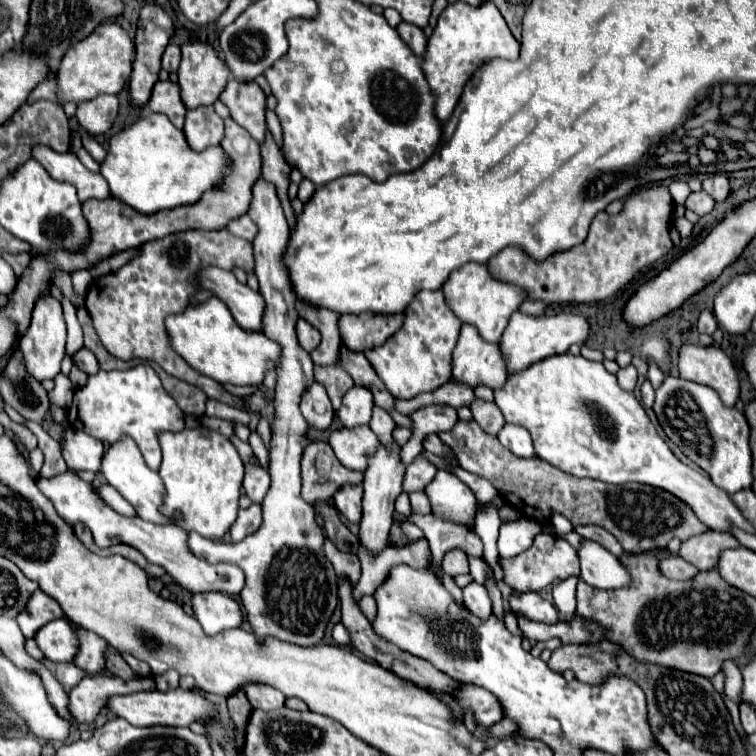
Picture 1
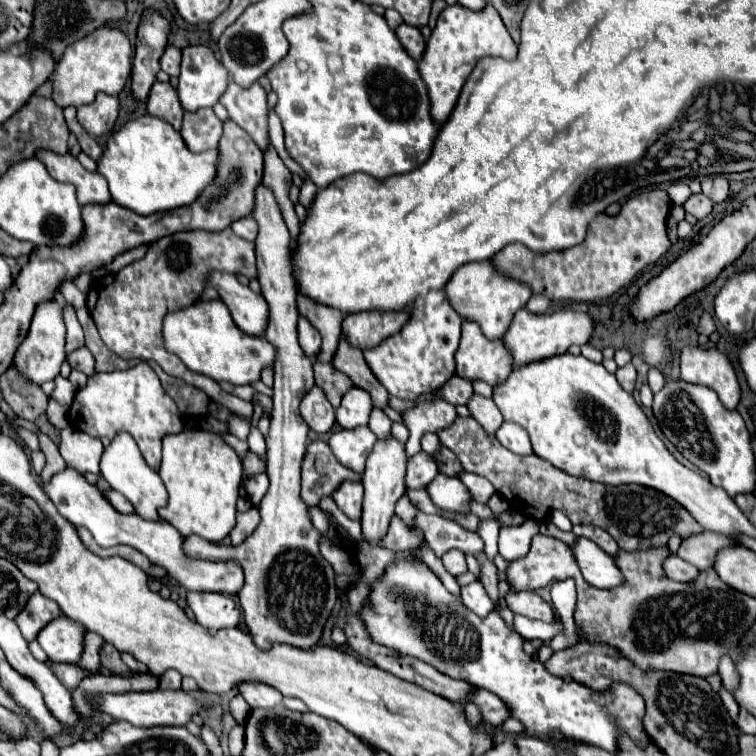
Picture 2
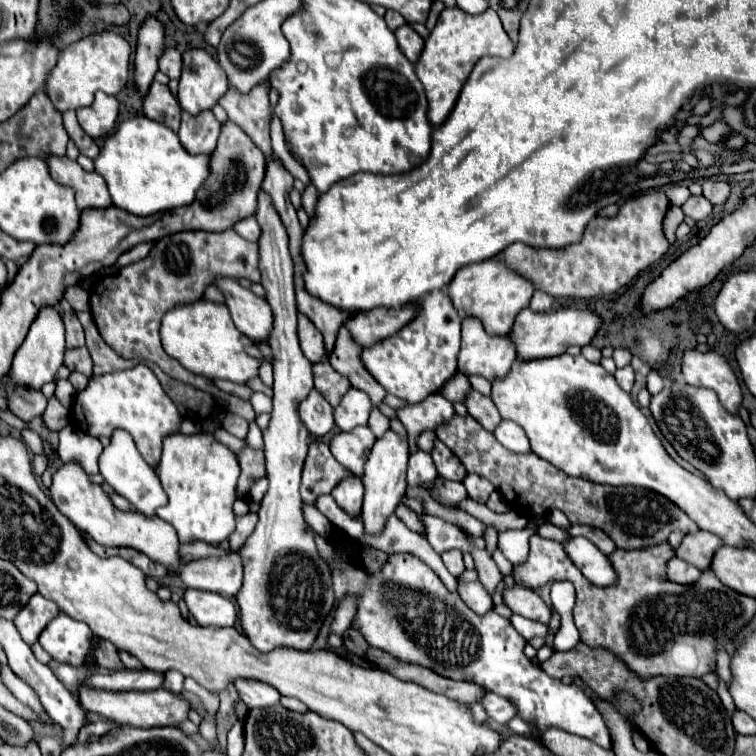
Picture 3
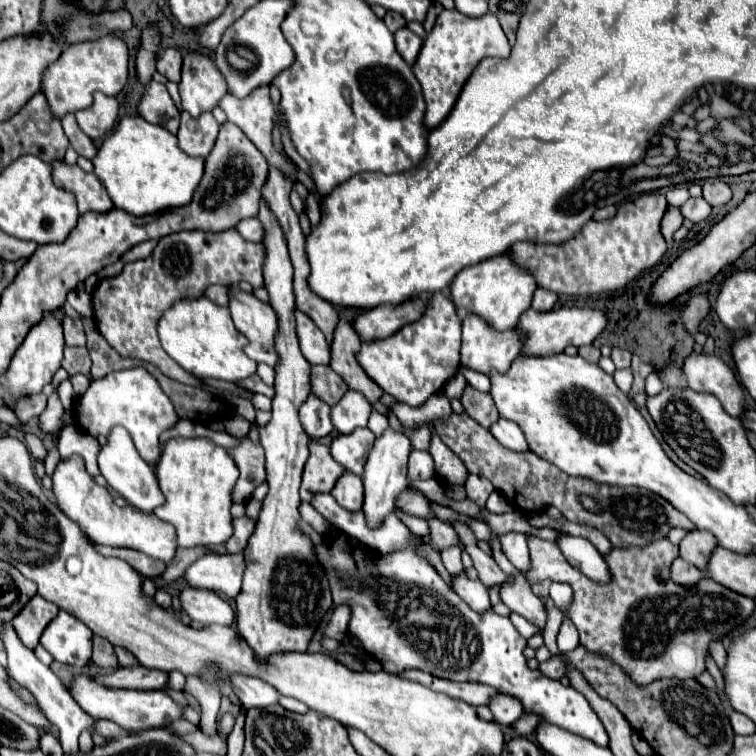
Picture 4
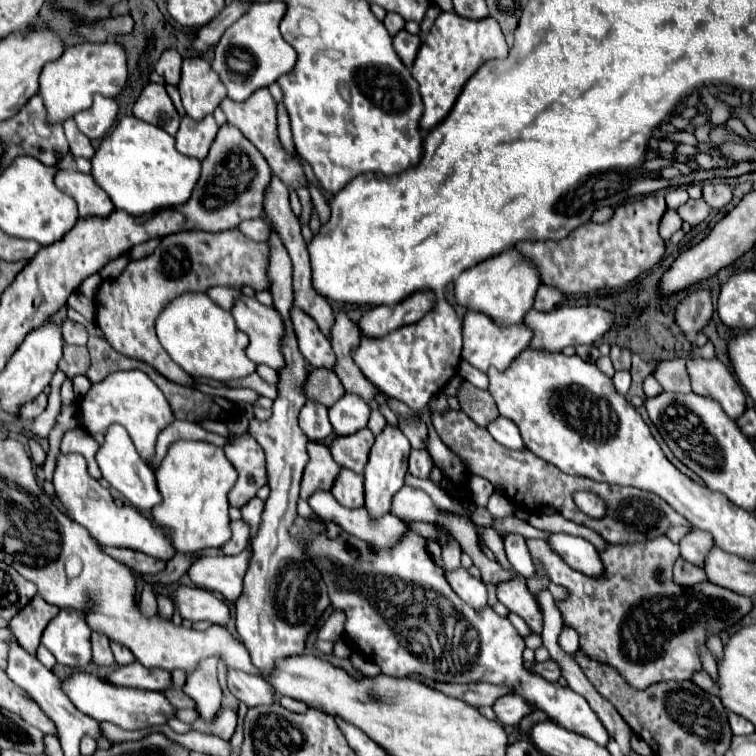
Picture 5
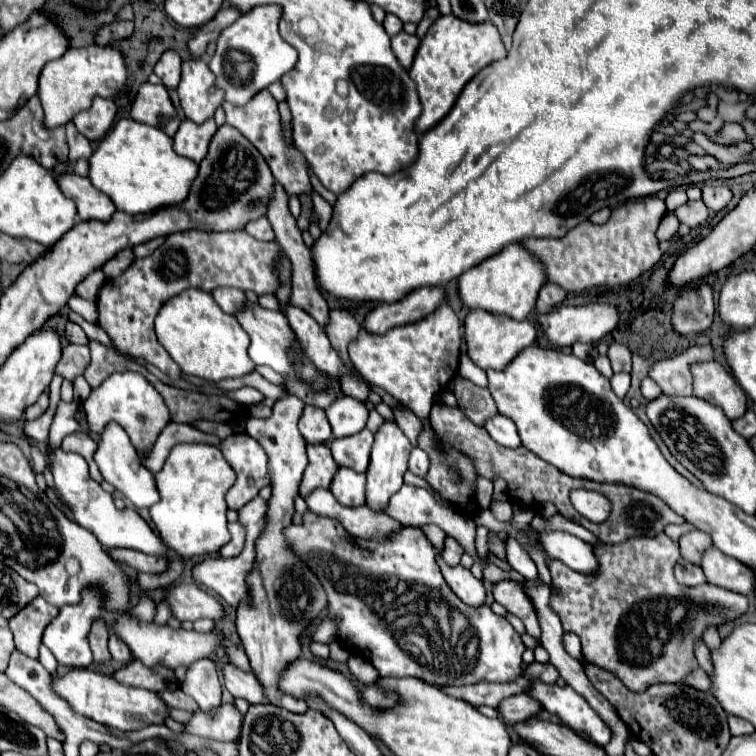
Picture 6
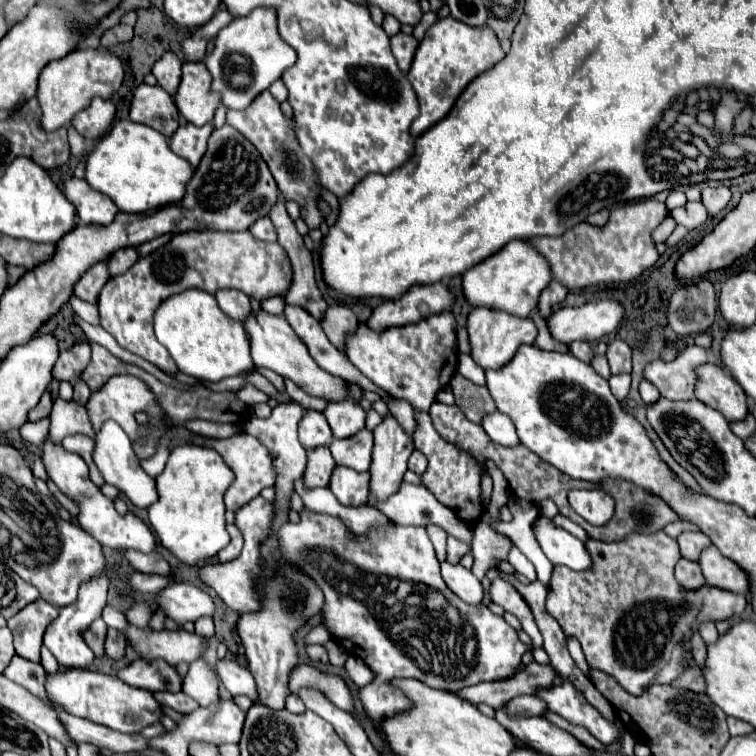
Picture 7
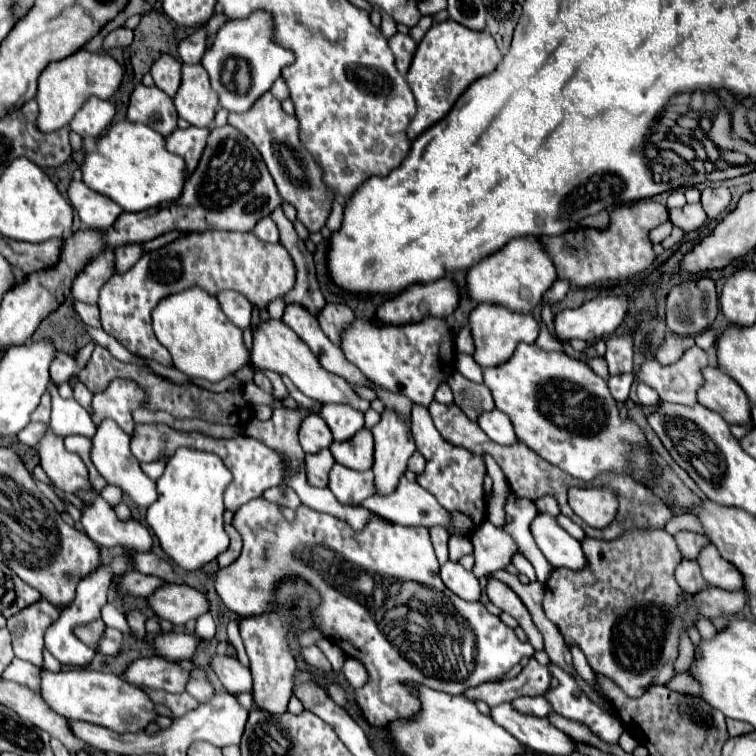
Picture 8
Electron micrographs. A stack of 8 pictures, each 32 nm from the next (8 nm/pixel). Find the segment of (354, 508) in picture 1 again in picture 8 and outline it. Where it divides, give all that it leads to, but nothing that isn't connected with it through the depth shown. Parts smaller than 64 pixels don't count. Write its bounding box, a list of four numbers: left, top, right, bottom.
[328,464,374,506]

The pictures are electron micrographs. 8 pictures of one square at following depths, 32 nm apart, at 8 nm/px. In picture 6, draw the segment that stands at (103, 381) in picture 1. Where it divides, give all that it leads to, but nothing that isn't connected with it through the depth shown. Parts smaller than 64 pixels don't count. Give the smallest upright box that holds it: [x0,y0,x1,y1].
[82,372,172,458]

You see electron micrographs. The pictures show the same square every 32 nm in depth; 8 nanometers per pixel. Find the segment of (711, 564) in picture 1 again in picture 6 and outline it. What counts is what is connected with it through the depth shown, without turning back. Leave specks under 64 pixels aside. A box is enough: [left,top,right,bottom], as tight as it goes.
[680,530,712,564]

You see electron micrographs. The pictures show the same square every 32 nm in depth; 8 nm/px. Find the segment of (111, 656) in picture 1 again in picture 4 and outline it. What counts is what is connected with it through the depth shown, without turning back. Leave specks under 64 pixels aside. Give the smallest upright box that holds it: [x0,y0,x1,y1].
[92,636,120,668]

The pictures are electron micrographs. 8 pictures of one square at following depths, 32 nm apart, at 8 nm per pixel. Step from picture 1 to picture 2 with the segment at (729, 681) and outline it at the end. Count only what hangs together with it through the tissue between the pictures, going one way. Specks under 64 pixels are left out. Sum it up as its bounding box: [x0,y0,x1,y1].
[718,656,739,694]

